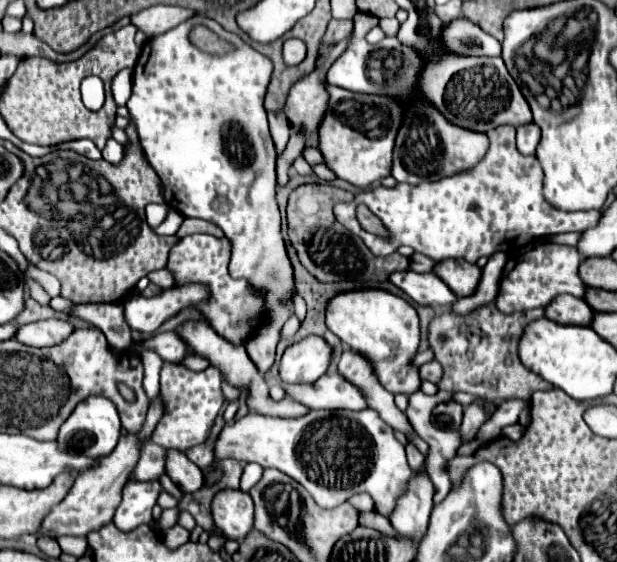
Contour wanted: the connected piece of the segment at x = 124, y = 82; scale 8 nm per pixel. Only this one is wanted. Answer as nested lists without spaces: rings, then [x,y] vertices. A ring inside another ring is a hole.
[[[126,68],[118,72],[112,80],[112,96],[114,96],[116,106],[124,106],[128,102],[130,90],[132,90],[132,70]]]

